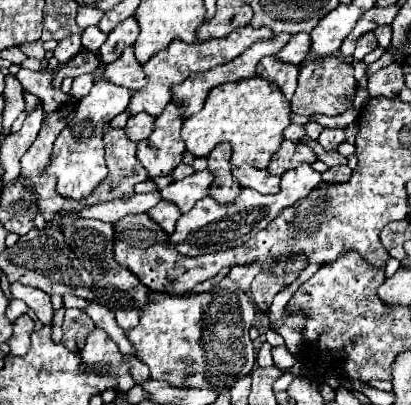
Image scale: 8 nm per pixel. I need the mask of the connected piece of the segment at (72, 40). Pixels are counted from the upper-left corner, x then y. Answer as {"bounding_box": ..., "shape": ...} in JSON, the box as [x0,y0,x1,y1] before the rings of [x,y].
{"bounding_box":[53,34,83,66],"shape":[[[73,34],[73,36],[65,38],[65,40],[61,40],[53,54],[55,54],[55,58],[59,60],[59,64],[63,66],[63,64],[71,62],[71,60],[81,52],[81,48],[83,48],[83,46],[81,46],[81,36],[79,36],[79,34]]]}

